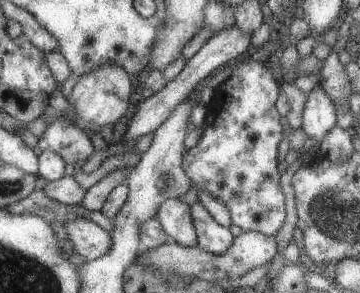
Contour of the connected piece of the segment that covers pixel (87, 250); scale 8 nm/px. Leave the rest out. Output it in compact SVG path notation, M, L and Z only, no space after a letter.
M76 218L67 221L64 228L74 250L84 261L96 259L111 246L110 234L96 222Z

